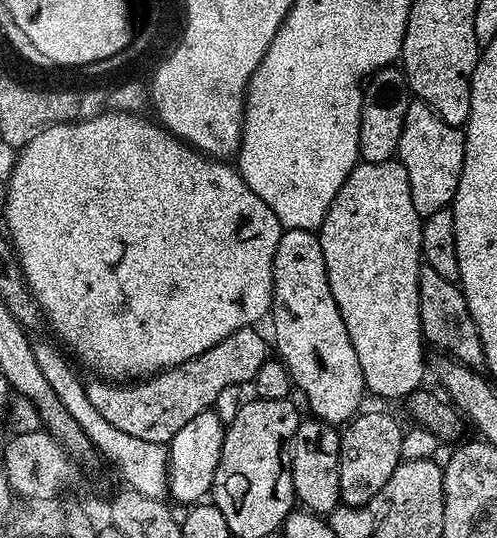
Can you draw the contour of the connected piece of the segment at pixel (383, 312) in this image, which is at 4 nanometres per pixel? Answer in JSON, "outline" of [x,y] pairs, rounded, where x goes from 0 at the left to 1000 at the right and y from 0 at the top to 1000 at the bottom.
{"outline":[[[803,297],[785,301],[726,299],[680,349],[680,364],[672,364],[672,379],[656,394],[656,409],[648,409],[640,429],[648,454],[648,476],[656,483],[656,513],[664,520],[664,543],[672,543],[672,558],[680,565],[680,580],[688,587],[688,602],[696,602],[696,617],[704,625],[704,639],[712,639],[712,654],[720,654],[720,677],[728,677],[728,699],[742,734],[759,732],[765,740],[819,742],[835,725],[847,723],[853,703],[855,625],[843,587],[843,502],[849,493],[849,407],[833,387],[833,372],[825,364],[825,335],[817,327],[817,312]]]}

